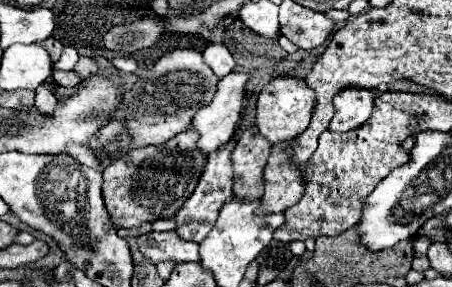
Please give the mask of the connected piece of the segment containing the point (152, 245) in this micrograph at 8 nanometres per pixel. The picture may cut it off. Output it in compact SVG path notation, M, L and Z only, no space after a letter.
M167 231L167 233L147 233L137 237L139 243L139 251L151 259L153 263L161 263L161 261L177 261L177 263L185 263L185 261L199 261L199 245L187 239L181 239L175 231Z

